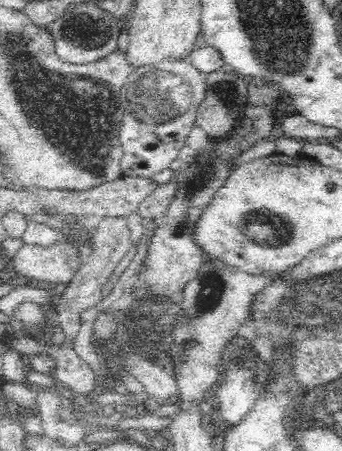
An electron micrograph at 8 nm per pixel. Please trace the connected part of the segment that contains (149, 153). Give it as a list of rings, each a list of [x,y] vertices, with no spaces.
[[[163,56],[155,64],[134,67],[126,80],[118,96],[124,110],[119,129],[124,151],[120,160],[122,174],[149,179],[169,168],[185,146],[199,103],[206,95],[206,74],[191,65],[188,56]]]

